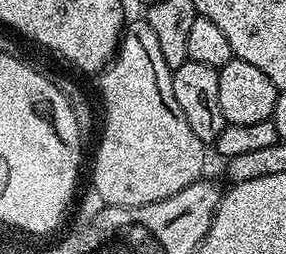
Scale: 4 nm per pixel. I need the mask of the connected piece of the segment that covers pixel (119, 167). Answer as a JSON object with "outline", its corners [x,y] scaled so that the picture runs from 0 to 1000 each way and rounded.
{"outline":[[[479,67],[479,79],[441,87],[409,177],[406,205],[381,240],[378,264],[350,283],[353,311],[353,390],[367,402],[367,520],[353,531],[353,567],[339,579],[339,614],[325,626],[325,736],[339,748],[339,768],[357,787],[357,803],[385,815],[483,815],[486,807],[528,807],[542,791],[570,791],[570,776],[598,776],[626,760],[626,744],[654,744],[685,705],[706,701],[717,657],[720,567],[682,539],[668,492],[654,492],[654,461],[640,461],[640,429],[626,429],[626,398],[612,398],[612,350],[605,346],[605,283],[594,280],[584,240],[570,240],[570,205],[556,197],[556,157],[542,146],[542,126],[528,118],[528,98],[507,87],[503,71]]]}

